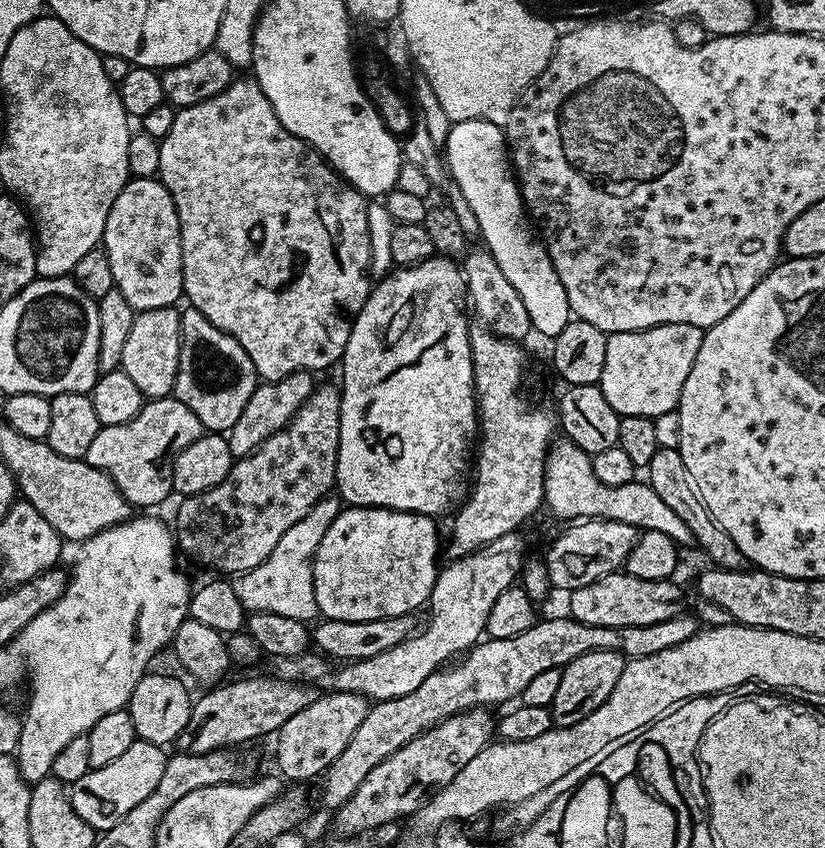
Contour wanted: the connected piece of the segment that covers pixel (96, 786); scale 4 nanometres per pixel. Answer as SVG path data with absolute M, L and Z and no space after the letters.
M137 738L124 753L114 758L114 762L106 762L106 766L101 768L91 768L82 778L78 778L78 782L70 785L72 805L78 818L82 818L82 822L97 830L112 828L122 818L126 818L126 814L130 814L130 810L134 810L138 802L154 794L154 786L158 786L158 781L162 779L162 770L166 770L168 758L169 753L161 745Z

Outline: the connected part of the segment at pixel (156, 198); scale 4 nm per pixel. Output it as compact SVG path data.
M132 178L125 184L124 188L118 194L118 198L114 198L114 206L110 206L110 214L106 214L106 226L104 227L104 238L102 241L102 247L106 258L110 258L110 274L114 274L114 286L122 294L122 298L126 298L126 302L130 304L132 308L135 308L137 312L145 312L146 310L158 310L159 308L171 308L177 302L176 299L181 299L184 296L184 267L182 266L182 238L180 237L180 223L178 222L178 210L174 206L174 198L170 198L170 190L166 190L166 186L161 184L159 179L156 178Z

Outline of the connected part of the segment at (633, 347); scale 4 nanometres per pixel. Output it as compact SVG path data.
M659 324L653 328L644 328L640 332L613 332L608 336L606 342L606 366L602 366L602 378L599 385L602 394L606 394L606 402L610 402L610 406L614 406L614 410L622 416L651 416L653 418L666 414L667 412L677 411L680 403L680 395L682 394L682 386L686 386L686 377L690 375L690 366L694 366L694 362L698 358L698 349L702 347L702 338L705 329L698 326L690 326L689 324Z

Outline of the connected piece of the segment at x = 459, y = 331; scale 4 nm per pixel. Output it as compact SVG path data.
M439 254L409 268L396 268L390 271L369 291L362 310L352 322L350 338L346 342L346 350L342 357L344 384L342 383L340 388L340 437L338 438L335 491L345 505L357 508L389 508L395 512L413 512L419 516L441 518L440 516L447 517L455 513L467 500L470 491L470 465L474 460L474 445L478 440L478 417L474 370L468 341L470 320L464 317L464 304L466 308L463 271L458 267L455 259Z

